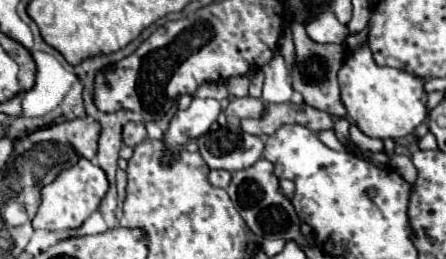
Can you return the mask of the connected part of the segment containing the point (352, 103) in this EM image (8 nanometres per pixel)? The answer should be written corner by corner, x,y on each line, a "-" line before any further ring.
367,46
347,52
345,64
339,70
341,98
349,118
365,136
381,140
409,136
425,120
427,94
423,90
423,84
425,80
415,78
413,74
403,74
401,70
387,66
375,66
375,60
371,58
371,50
367,50

